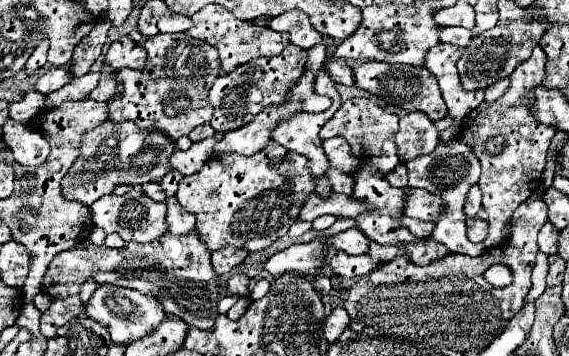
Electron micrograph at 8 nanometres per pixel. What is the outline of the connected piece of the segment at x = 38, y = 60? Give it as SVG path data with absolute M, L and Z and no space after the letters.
M35 48L31 58L25 64L25 70L27 70L27 74L31 74L31 72L35 72L37 68L41 68L45 64L47 64L47 48Z

